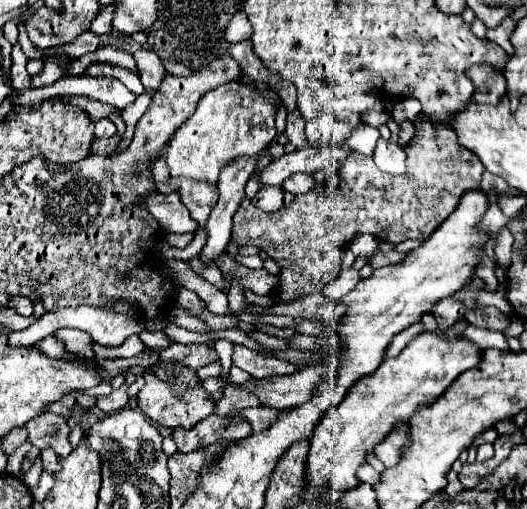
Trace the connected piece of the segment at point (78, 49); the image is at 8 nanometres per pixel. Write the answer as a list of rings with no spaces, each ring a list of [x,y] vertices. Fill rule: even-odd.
[[[85,31],[85,33],[81,33],[73,43],[67,43],[65,47],[45,49],[43,61],[45,61],[45,59],[51,59],[51,57],[63,57],[63,55],[79,59],[79,57],[85,55],[85,53],[93,53],[93,51],[99,47],[99,41],[101,41],[101,39],[99,39],[97,35],[93,35],[91,31]]]

